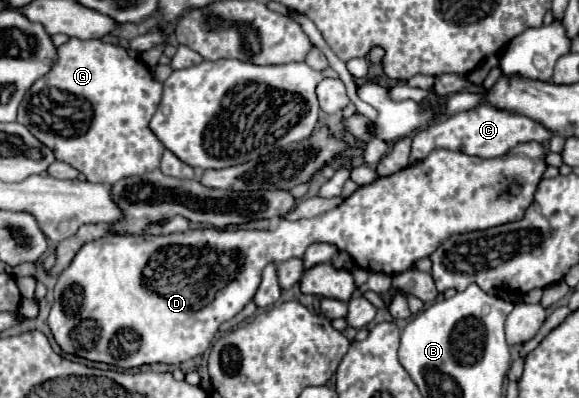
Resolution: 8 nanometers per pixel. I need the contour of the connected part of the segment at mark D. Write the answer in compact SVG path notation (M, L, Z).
M539 142L517 144L507 154L491 160L467 156L463 152L433 150L427 160L423 158L391 176L377 178L375 182L357 188L335 210L315 218L281 218L275 230L201 228L183 234L105 236L91 240L57 278L55 302L47 318L47 322L51 322L51 334L63 352L91 362L103 362L117 368L137 368L155 362L181 364L201 356L209 348L219 326L253 300L261 284L261 272L267 264L301 258L307 246L325 242L337 246L337 250L349 252L353 262L367 272L395 276L413 270L417 260L429 258L435 252L435 246L441 246L451 234L487 230L523 218L547 168L545 156L547 150Z

